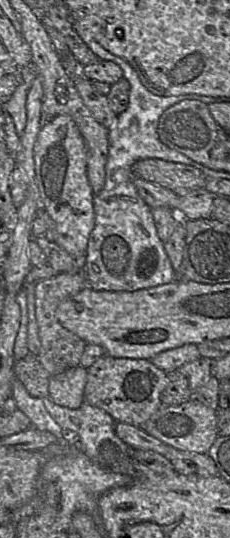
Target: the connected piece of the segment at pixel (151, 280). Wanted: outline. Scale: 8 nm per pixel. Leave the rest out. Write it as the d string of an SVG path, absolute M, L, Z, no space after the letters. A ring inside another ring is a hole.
M72 20L72 26L74 27L76 33L80 36L80 38L84 41L84 43L92 50L92 52L100 59L100 60L105 60L105 61L111 61L114 62L115 64L117 64L123 71L123 78L126 79L129 84L130 84L130 93L129 93L129 104L127 109L122 112L121 114L119 114L117 116L117 121L116 124L114 126L112 126L111 128L109 128L109 151L108 151L108 159L107 159L107 163L106 163L106 167L105 167L105 182L103 185L103 188L100 190L100 192L95 195L94 197L94 201L93 201L93 206L94 206L94 212L95 212L95 225L94 228L89 236L89 240L88 240L88 245L87 245L87 249L86 249L86 253L85 253L85 263L83 266L83 270L82 273L85 276L86 282L88 287L91 287L92 289L95 290L106 290L106 291L136 291L136 290L140 290L140 289L147 289L147 288L152 288L155 286L160 286L160 285L164 285L167 283L170 283L172 281L174 281L176 279L176 271L173 268L170 259L168 258L165 249L164 249L164 242L160 240L160 238L158 237L157 234L157 230L155 227L155 223L153 220L153 216L152 216L152 212L151 212L151 208L144 202L144 200L140 197L140 195L138 194L134 184L133 184L133 178L132 178L132 165L141 159L146 159L146 158L158 158L161 160L165 160L165 161L169 161L169 162L175 162L175 163L181 163L181 164L185 164L185 165L189 165L192 167L197 168L198 166L203 167L202 164L195 162L193 160L191 160L190 158L188 158L187 156L172 150L170 148L168 148L166 145L164 145L158 138L157 135L157 124L158 124L158 120L161 116L161 114L169 107L171 107L172 105L183 101L183 100L197 100L197 99L190 99L190 95L191 94L183 94L183 95L178 95L178 96L157 96L154 93L151 93L140 81L138 75L136 74L136 72L134 71L134 69L123 59L120 58L112 53L110 53L109 51L107 51L105 48L103 48L96 40L95 38L92 36L92 34L83 26L79 25L78 22L76 20Z

